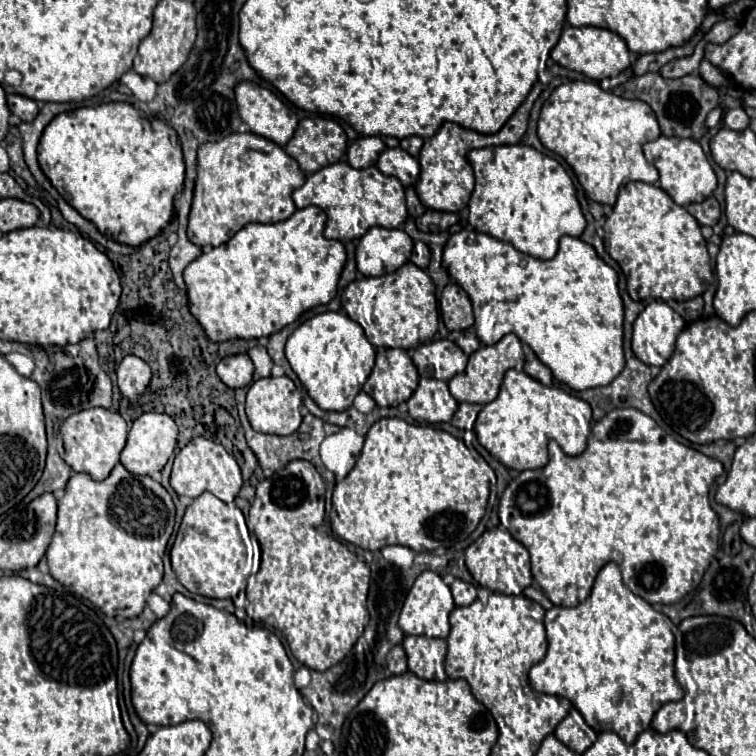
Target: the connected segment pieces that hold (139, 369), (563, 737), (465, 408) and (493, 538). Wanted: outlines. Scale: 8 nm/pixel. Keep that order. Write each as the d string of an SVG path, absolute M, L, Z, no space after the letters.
M124 356L120 366L116 368L118 390L126 400L136 400L144 394L150 384L152 372L150 366L138 356Z
M572 708L568 712L568 716L558 724L554 736L578 754L586 752L594 744L594 740L598 738L598 734L584 722L582 714L576 708Z
M460 404L452 418L452 424L460 430L473 430L480 408L480 404Z
M502 528L486 530L474 544L470 544L466 548L464 558L466 558L466 568L470 570L472 578L480 586L484 586L492 592L516 594L518 596L532 582L528 550L518 540L514 540L508 530L502 530Z

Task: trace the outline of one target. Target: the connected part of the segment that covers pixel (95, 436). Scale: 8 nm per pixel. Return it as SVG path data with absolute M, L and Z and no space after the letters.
M90 408L66 418L64 424L60 426L60 432L66 450L64 462L74 472L86 472L94 480L104 480L112 472L112 468L120 462L120 452L126 444L128 426L118 412L110 412L104 408Z

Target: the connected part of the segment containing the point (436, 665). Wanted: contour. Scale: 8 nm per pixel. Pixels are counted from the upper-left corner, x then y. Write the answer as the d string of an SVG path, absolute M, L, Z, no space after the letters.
M406 636L402 648L408 658L408 670L422 680L446 680L444 658L446 640L426 636Z

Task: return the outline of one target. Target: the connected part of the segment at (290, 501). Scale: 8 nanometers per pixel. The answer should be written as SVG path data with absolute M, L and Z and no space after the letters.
M294 460L278 470L272 478L256 486L256 498L248 512L248 530L256 536L262 550L262 564L256 576L252 574L246 585L248 608L246 612L254 622L276 628L286 638L290 652L298 662L312 670L326 670L338 664L362 636L368 624L366 596L370 582L370 568L358 560L346 544L330 538L324 524L324 480L316 468L306 460Z

